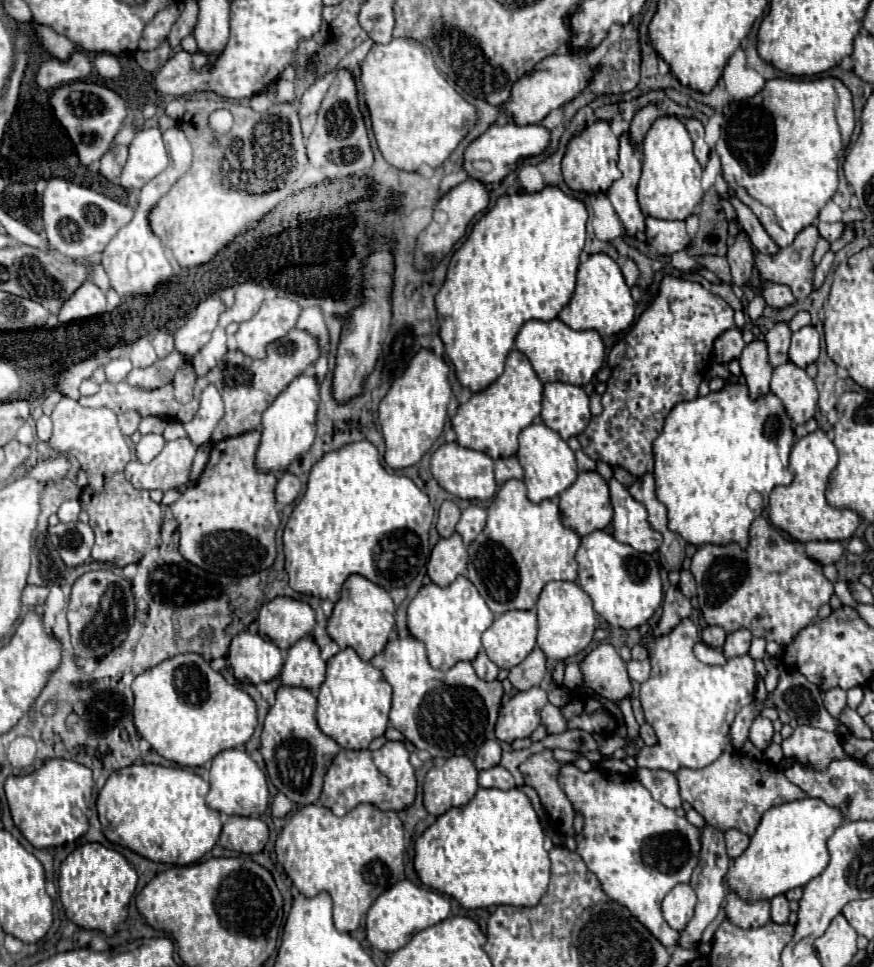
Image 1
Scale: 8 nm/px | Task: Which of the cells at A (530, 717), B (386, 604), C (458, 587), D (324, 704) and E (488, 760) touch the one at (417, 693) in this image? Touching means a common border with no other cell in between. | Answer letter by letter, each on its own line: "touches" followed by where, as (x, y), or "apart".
A: touches (495, 722)
B: touches (385, 644)
C: touches (428, 659)
D: touches (391, 695)
E: touches (481, 745)

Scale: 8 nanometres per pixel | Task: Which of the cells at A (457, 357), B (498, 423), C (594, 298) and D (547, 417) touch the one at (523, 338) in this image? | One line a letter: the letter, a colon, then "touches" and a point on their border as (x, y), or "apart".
A: touches (528, 321)
B: touches (530, 364)
C: touches (579, 330)
D: touches (565, 383)

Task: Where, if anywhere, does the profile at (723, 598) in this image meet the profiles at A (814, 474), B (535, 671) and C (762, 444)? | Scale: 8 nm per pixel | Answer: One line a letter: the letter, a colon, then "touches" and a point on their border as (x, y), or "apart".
A: touches (782, 530)
B: apart
C: touches (733, 542)

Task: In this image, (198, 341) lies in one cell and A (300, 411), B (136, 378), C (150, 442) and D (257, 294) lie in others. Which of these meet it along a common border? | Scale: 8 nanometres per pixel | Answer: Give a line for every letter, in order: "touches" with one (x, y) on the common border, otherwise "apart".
A: apart
B: touches (179, 353)
C: apart
D: touches (220, 315)

